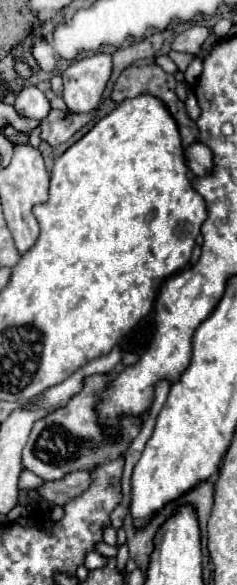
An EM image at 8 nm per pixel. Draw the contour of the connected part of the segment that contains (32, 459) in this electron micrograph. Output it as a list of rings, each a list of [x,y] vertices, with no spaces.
[[[91,376],[85,380],[85,388],[75,394],[67,406],[55,410],[53,414],[45,416],[35,424],[31,430],[31,436],[23,448],[21,464],[23,468],[31,470],[33,474],[41,476],[43,480],[59,480],[69,472],[75,470],[91,470],[93,466],[105,464],[107,460],[113,460],[115,456],[123,454],[131,440],[139,434],[143,420],[141,418],[123,418],[121,420],[121,436],[113,442],[103,434],[103,428],[99,424],[95,402],[97,394],[109,384],[109,376]]]

